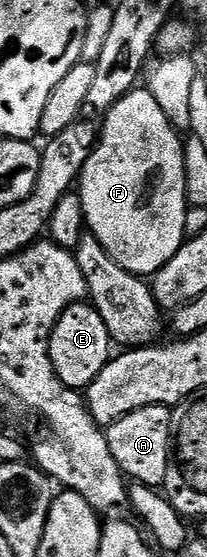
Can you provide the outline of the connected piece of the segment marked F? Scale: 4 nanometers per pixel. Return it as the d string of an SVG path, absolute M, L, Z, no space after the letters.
M140 86L131 92L127 92L117 104L108 112L108 116L104 119L104 128L100 131L100 141L96 144L96 149L90 154L90 158L86 162L86 166L82 170L78 181L78 191L82 198L84 206L84 223L87 231L91 235L96 236L106 251L120 263L126 270L130 270L135 276L141 278L151 278L162 270L162 266L166 266L166 262L170 262L170 258L174 258L174 254L178 254L178 250L183 246L188 228L188 212L190 213L190 205L188 203L188 191L186 190L186 162L184 161L186 149L180 141L181 133L172 124L171 118L163 112L162 106L154 98L154 94L147 87Z

